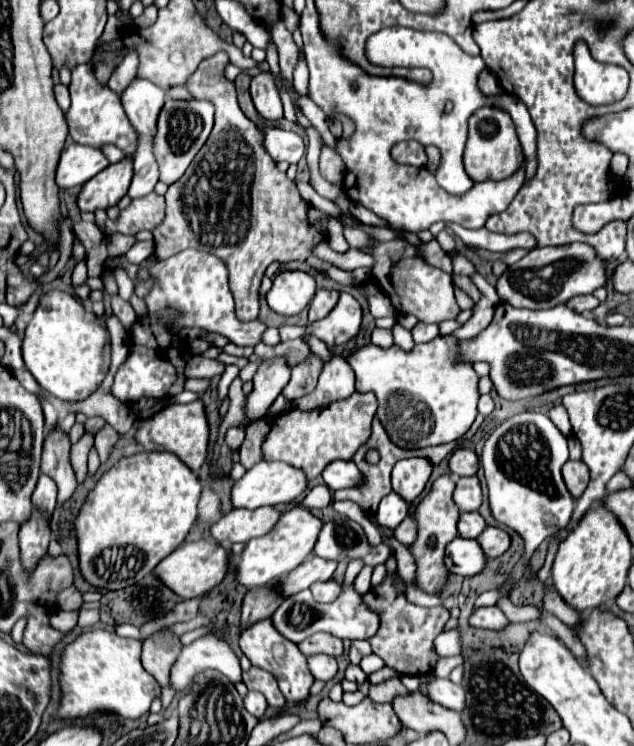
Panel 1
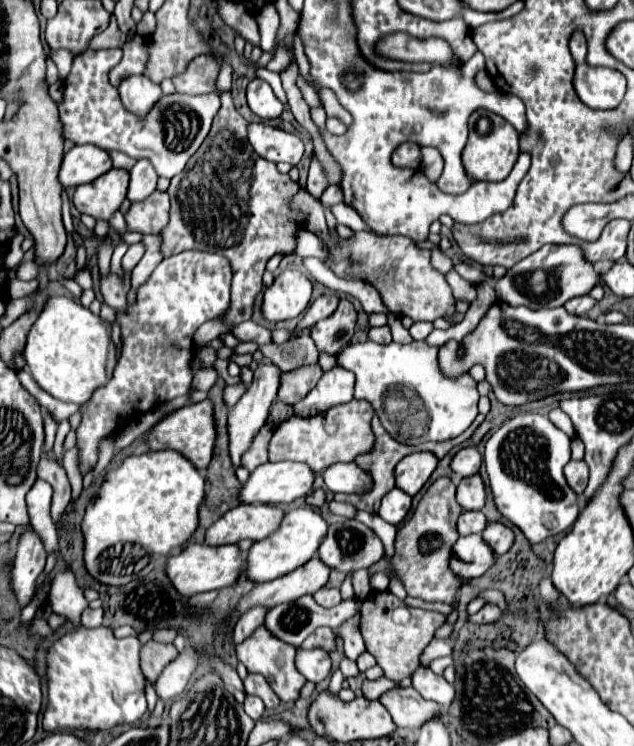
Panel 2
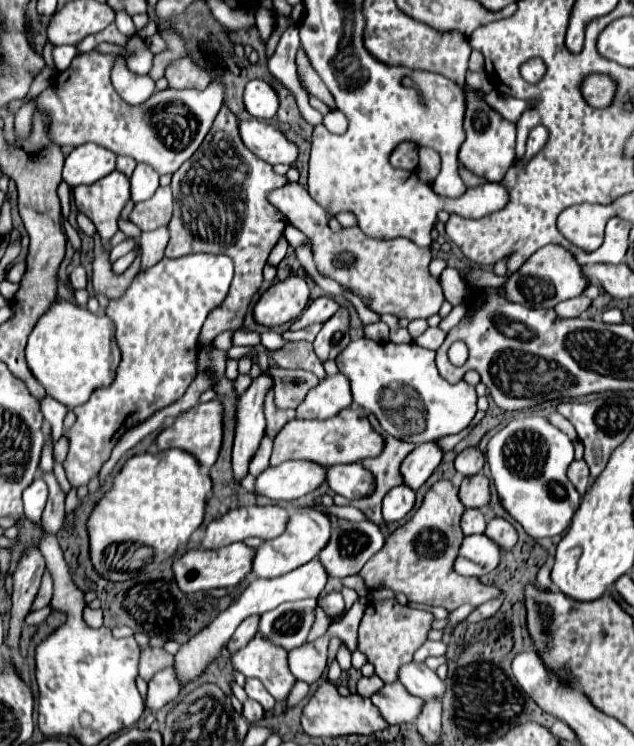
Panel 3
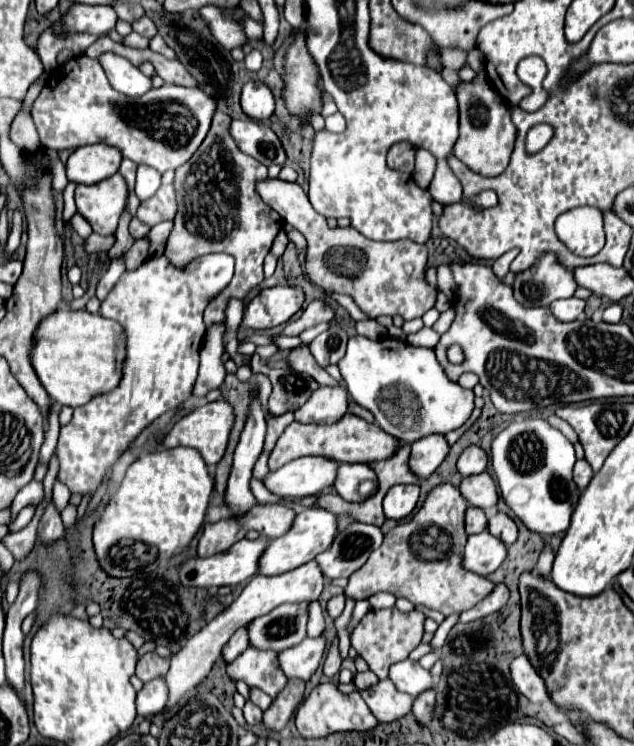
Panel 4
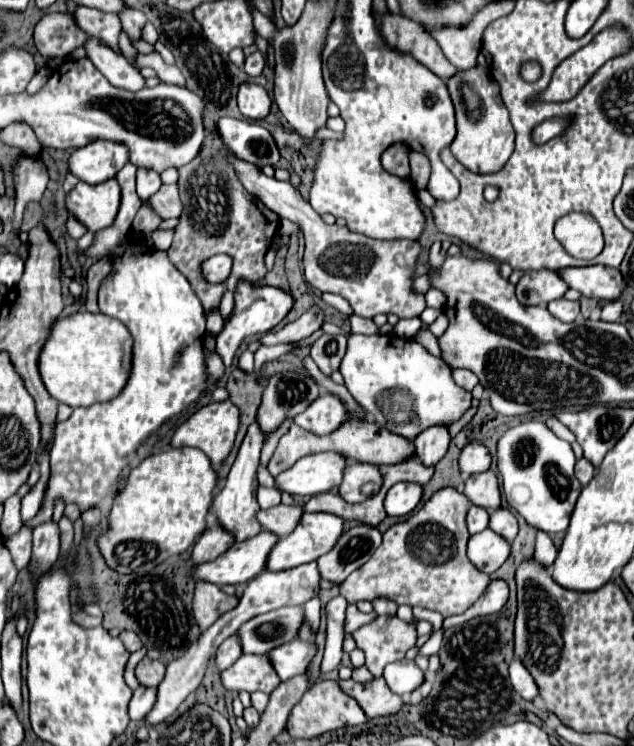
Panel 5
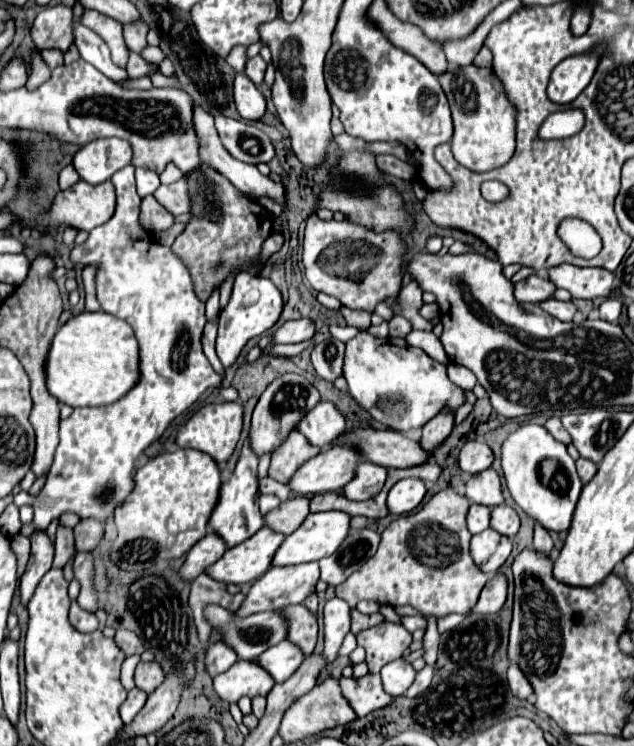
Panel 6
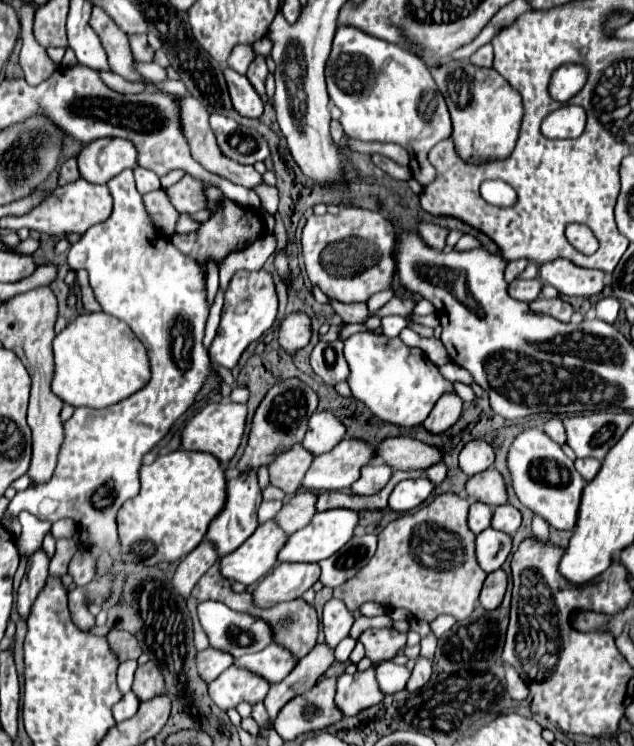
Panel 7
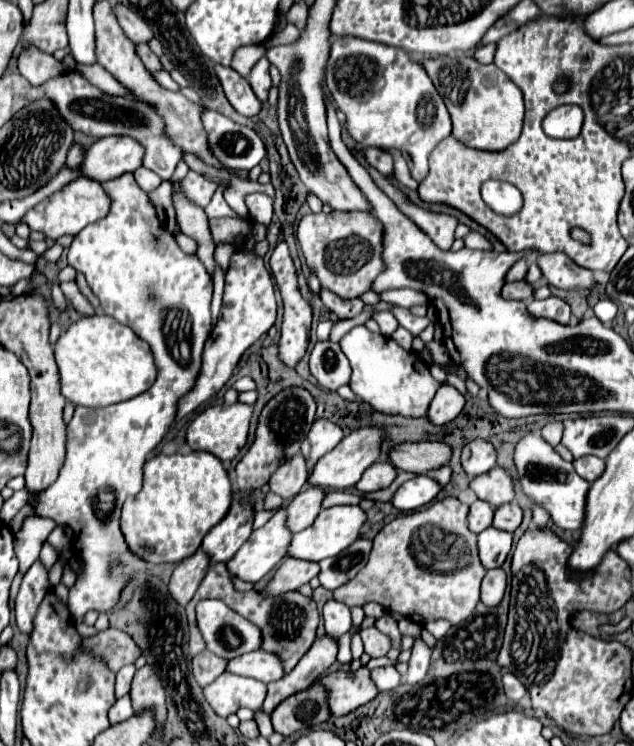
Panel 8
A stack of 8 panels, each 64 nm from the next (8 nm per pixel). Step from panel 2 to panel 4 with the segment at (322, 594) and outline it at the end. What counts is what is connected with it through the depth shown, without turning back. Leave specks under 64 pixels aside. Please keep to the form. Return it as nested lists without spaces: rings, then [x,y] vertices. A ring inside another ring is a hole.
[[[340,594],[340,596],[332,596],[330,600],[328,600],[328,606],[326,606],[326,610],[328,610],[328,616],[332,618],[332,620],[336,620],[340,614],[342,614],[342,610],[344,610],[344,596]]]

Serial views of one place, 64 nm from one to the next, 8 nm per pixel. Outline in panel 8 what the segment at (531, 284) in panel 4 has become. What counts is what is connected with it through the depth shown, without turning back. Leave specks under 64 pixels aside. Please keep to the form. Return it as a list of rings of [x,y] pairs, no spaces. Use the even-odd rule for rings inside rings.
[[[522,280],[522,282],[508,282],[508,284],[504,284],[500,294],[506,300],[526,300],[526,298],[532,298],[532,286],[526,280]]]

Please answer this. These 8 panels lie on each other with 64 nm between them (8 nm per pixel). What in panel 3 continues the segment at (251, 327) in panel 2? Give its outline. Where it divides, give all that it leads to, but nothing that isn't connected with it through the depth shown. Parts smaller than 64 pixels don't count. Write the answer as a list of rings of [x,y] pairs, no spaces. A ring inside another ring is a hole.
[[[264,330],[262,332],[262,346],[266,346],[268,350],[280,350],[288,344],[288,340],[282,338],[282,334],[274,332],[274,330]]]

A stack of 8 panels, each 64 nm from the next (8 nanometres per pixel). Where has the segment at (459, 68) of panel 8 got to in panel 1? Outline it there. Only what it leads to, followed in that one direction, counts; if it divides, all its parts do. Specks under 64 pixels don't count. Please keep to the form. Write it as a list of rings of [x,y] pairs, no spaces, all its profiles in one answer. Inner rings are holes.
[[[486,108],[486,110],[476,110],[470,116],[470,132],[468,132],[468,142],[464,150],[464,168],[474,182],[504,180],[520,166],[522,158],[524,154],[522,154],[514,124],[506,112],[496,108]]]

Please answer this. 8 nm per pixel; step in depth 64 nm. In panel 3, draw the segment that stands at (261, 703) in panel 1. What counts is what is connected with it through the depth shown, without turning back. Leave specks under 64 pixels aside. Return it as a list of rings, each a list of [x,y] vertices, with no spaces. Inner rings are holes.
[[[246,700],[244,702],[244,718],[250,722],[250,724],[256,724],[258,720],[264,718],[264,708],[260,704],[256,704],[256,700]]]

